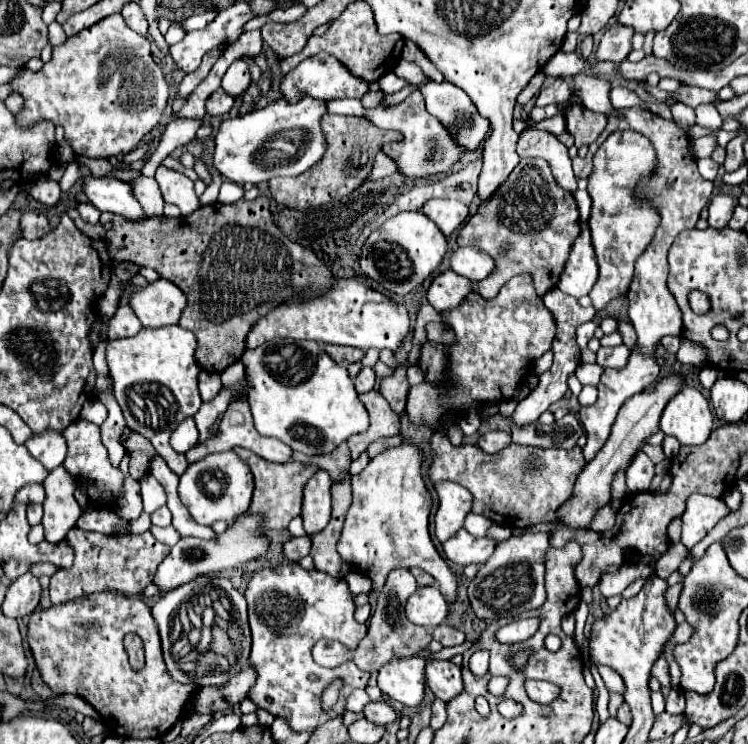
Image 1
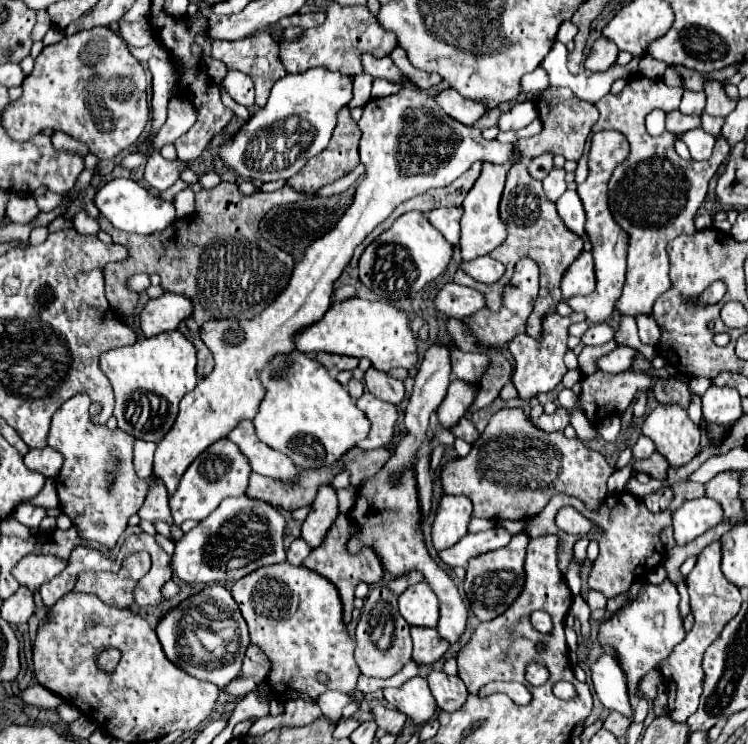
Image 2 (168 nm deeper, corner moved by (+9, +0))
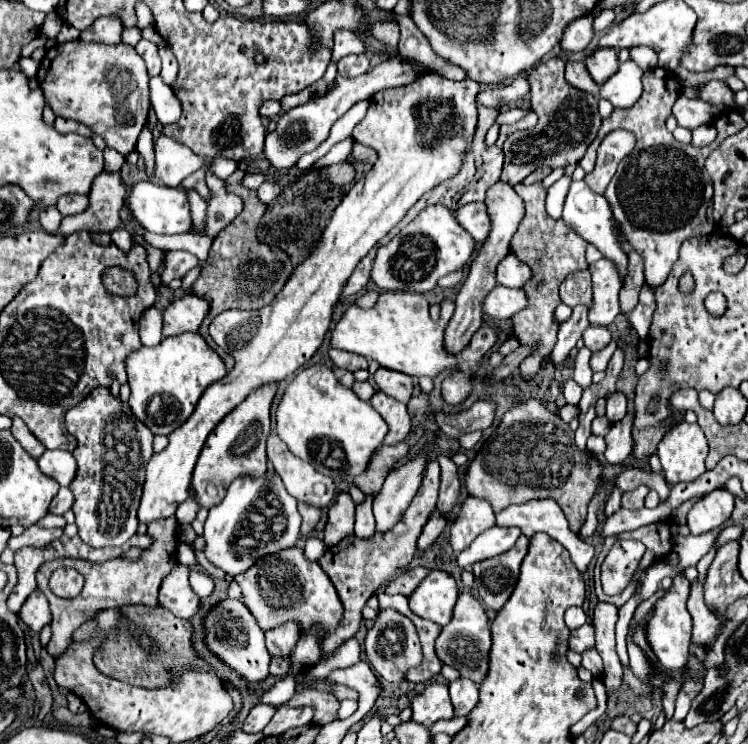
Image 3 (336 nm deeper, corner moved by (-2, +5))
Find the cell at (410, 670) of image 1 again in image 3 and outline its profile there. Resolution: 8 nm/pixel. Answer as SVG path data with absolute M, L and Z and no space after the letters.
M430 682L420 694L410 698L410 708L414 712L412 720L430 728L440 718L452 718L452 702L448 696L448 686L440 682Z

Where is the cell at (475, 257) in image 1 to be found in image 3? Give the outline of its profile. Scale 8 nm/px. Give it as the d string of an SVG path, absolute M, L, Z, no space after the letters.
M508 254L496 268L498 284L508 288L522 288L528 278L530 278L530 268L524 262L516 260L516 256L512 254Z

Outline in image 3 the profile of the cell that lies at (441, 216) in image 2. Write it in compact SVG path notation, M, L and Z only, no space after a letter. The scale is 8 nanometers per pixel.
M472 202L466 204L462 208L458 208L454 212L458 224L478 242L482 244L482 240L488 236L488 228L490 228L490 220L486 214L486 206L484 202Z

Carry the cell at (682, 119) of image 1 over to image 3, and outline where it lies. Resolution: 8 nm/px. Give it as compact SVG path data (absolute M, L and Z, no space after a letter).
M680 94L674 104L674 118L678 120L678 126L690 128L690 130L704 126L704 124L714 124L718 116L720 112L700 98L690 100L684 94Z

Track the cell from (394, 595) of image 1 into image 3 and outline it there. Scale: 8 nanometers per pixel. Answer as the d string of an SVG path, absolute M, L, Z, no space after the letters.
M394 608L378 610L374 626L366 634L364 654L366 654L366 660L370 662L370 666L376 670L376 674L384 682L402 682L406 672L414 666L420 666L420 662L422 662L422 646L420 646L416 626L412 624L410 618L406 618L404 614L400 614Z

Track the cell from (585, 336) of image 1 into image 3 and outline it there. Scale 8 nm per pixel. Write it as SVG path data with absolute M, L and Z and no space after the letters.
M606 258L594 262L590 266L592 272L592 290L594 290L594 306L588 314L590 324L608 326L620 312L618 292L620 292L620 274L614 264Z

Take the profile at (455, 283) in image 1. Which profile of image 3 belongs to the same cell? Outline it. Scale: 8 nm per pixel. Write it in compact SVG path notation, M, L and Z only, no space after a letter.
M496 286L494 290L488 292L488 296L484 298L482 304L482 312L490 318L496 320L506 320L512 314L516 314L518 310L522 310L526 306L526 294L524 290L514 290L514 288L504 288L504 286Z

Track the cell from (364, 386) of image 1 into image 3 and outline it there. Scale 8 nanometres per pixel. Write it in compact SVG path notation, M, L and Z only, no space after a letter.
M354 382L352 390L356 392L358 398L362 398L362 400L366 400L366 402L368 402L368 400L372 398L372 394L374 394L374 388L372 388L370 382Z

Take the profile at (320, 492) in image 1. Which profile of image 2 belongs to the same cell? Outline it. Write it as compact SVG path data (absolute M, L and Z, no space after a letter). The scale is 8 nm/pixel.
M323 485L317 491L317 497L311 505L311 511L303 523L301 529L301 537L307 541L309 547L319 547L327 535L327 529L333 525L333 521L339 515L339 507L337 507L337 493L333 491L333 487Z

